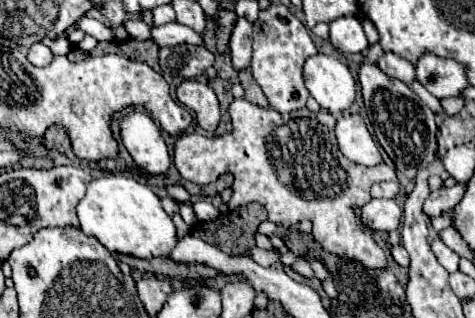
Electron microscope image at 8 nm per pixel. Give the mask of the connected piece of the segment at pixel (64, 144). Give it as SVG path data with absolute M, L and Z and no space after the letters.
M50 127L46 133L44 133L44 139L42 139L44 147L46 149L54 149L58 153L64 153L66 157L74 157L72 155L72 149L70 149L70 143L68 143L68 135L64 135L64 131L60 131L60 127Z

